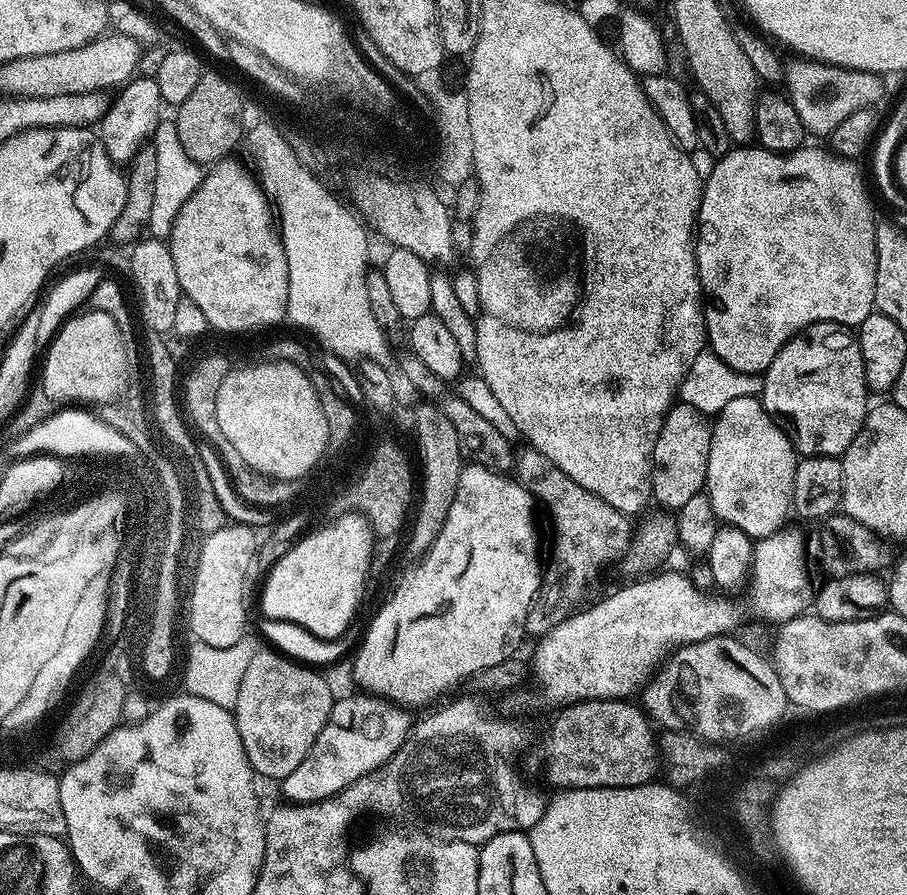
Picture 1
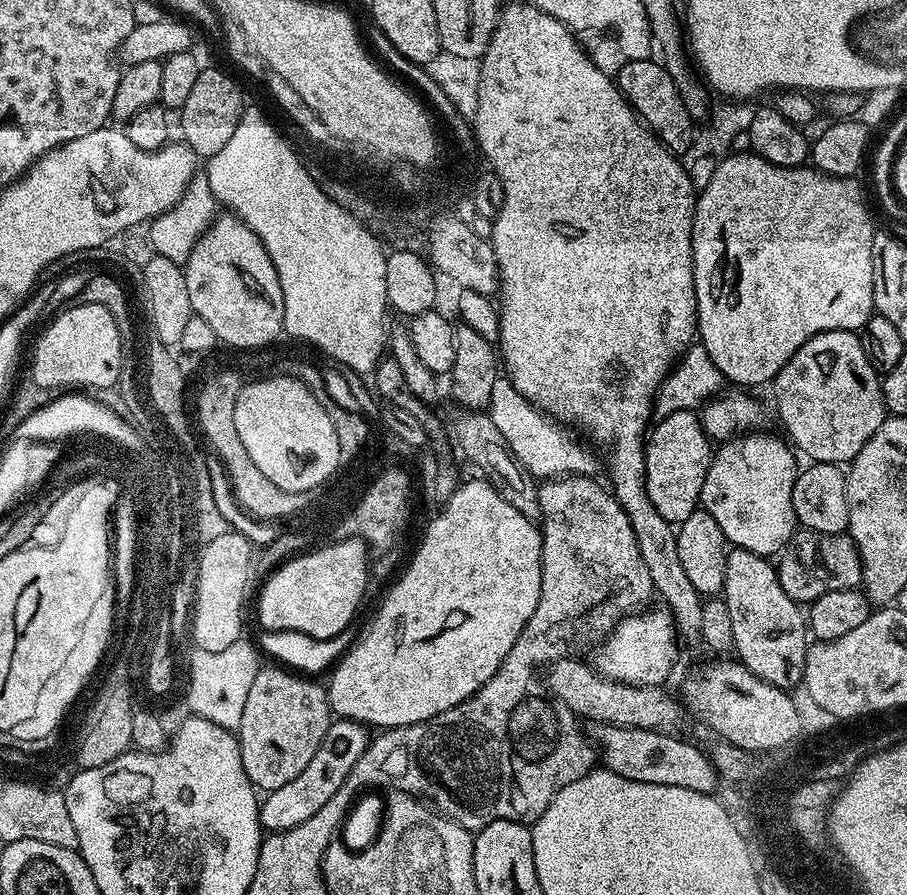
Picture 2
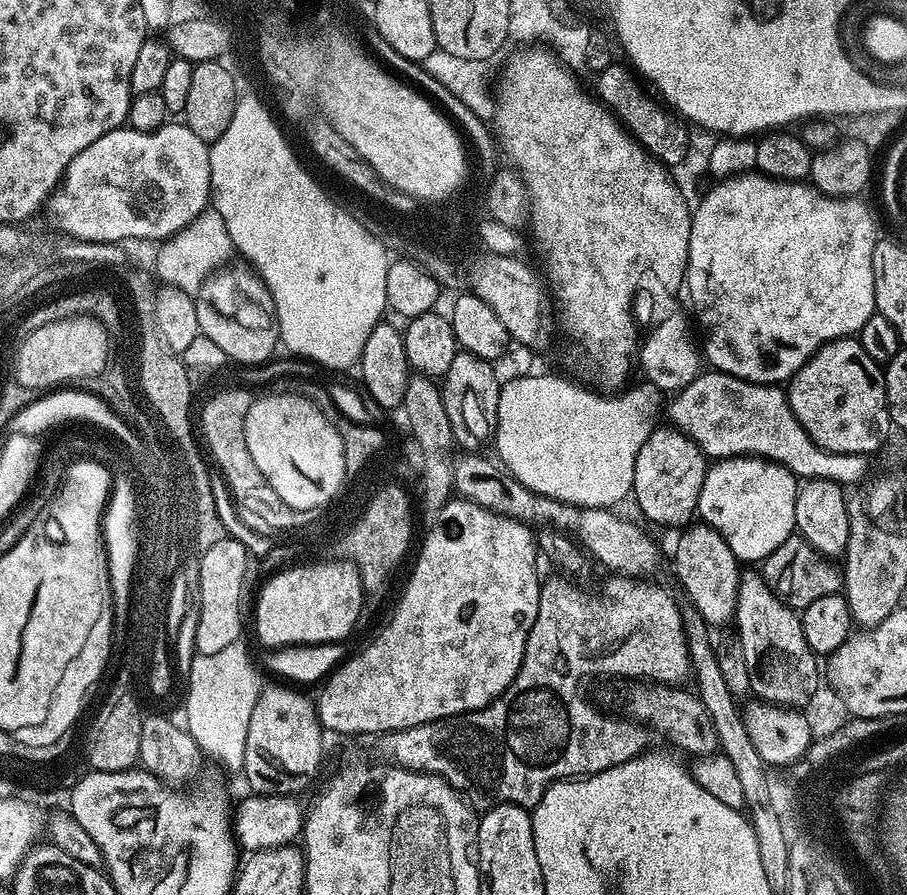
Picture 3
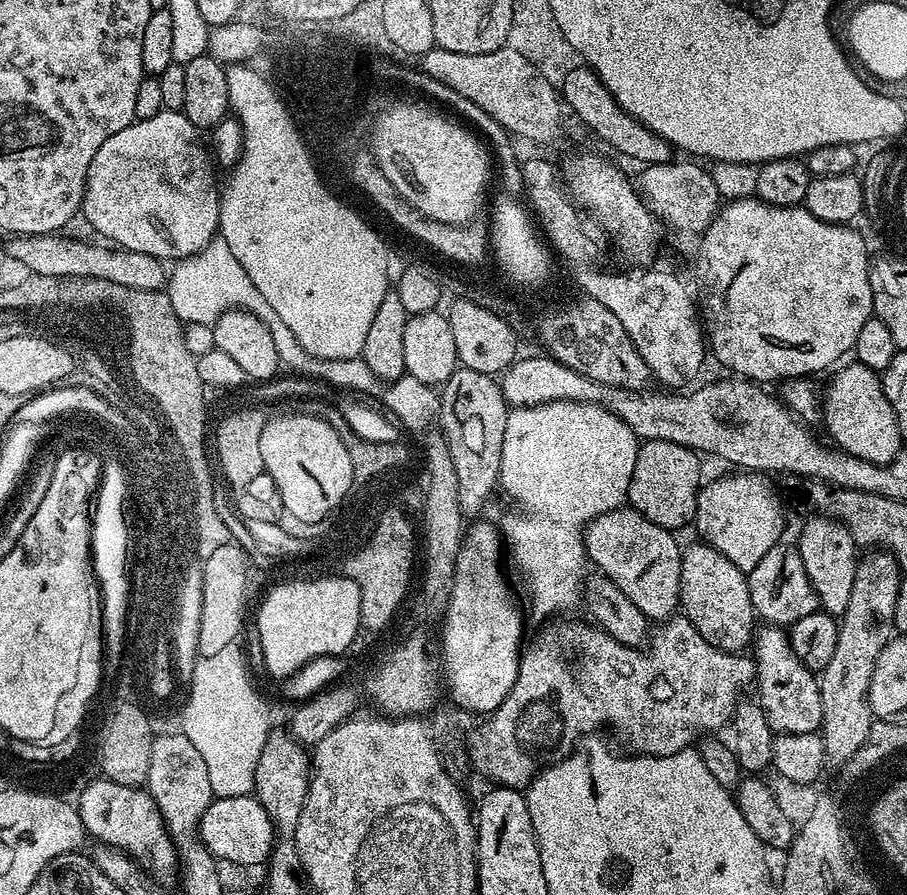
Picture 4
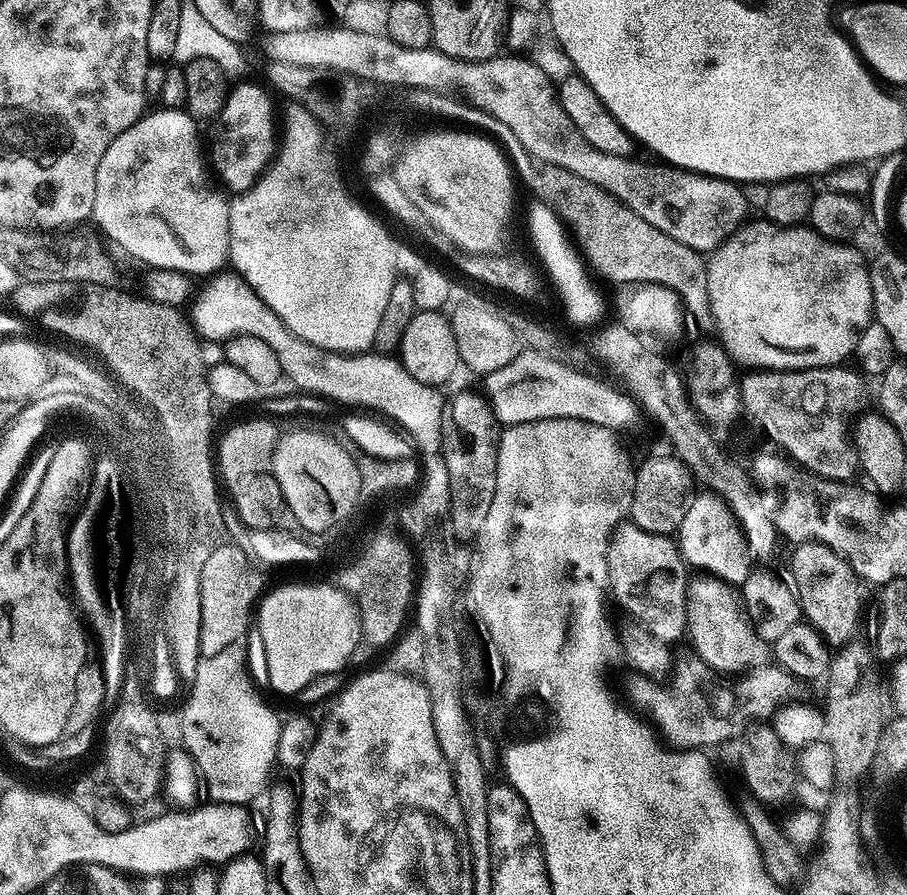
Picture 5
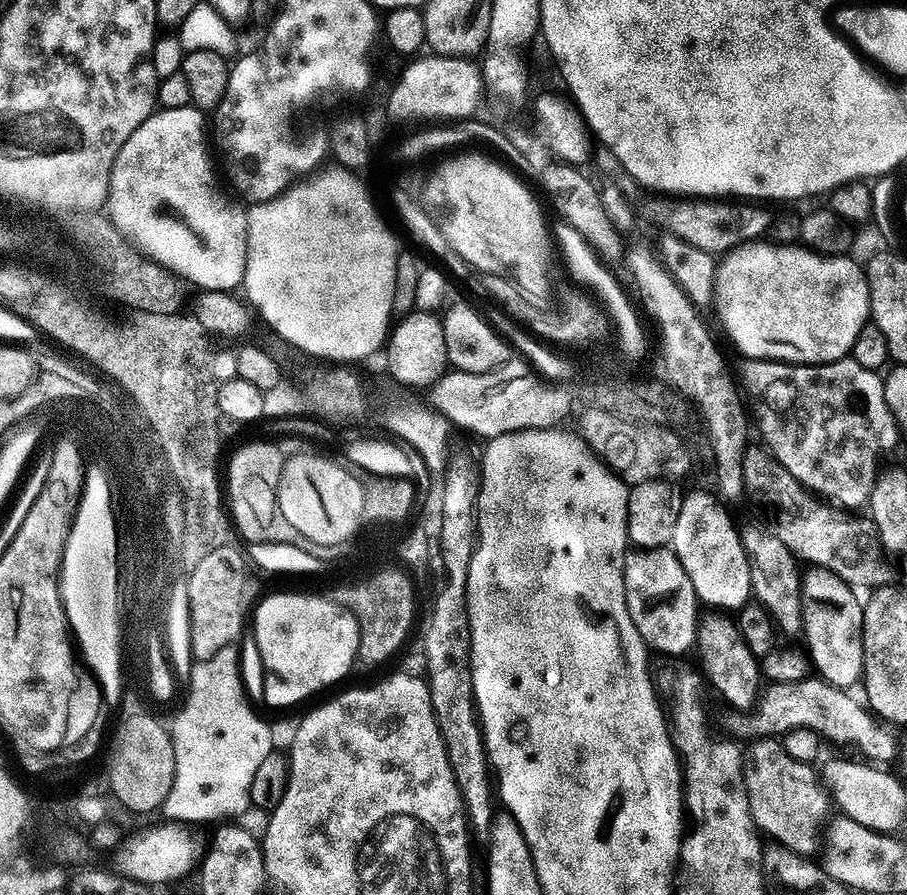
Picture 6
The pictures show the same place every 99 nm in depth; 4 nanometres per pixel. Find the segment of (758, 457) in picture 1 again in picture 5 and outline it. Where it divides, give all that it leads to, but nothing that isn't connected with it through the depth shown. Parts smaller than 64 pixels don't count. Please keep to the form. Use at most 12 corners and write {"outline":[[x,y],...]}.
{"outline":[[712,491],[688,501],[684,563],[733,586],[748,580],[744,532]]}

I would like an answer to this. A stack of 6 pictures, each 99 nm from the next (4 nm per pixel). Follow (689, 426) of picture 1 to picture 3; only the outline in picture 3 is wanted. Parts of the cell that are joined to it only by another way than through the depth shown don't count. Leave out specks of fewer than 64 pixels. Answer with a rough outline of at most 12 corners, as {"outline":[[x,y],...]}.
{"outline":[[657,427],[634,462],[632,496],[660,528],[687,529],[709,461]]}

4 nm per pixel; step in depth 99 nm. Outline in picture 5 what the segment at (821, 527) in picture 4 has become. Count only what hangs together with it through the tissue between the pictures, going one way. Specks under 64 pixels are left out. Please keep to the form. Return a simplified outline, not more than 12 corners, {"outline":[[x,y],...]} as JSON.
{"outline":[[825,544],[791,551],[803,619],[826,645],[860,624],[860,577]]}

